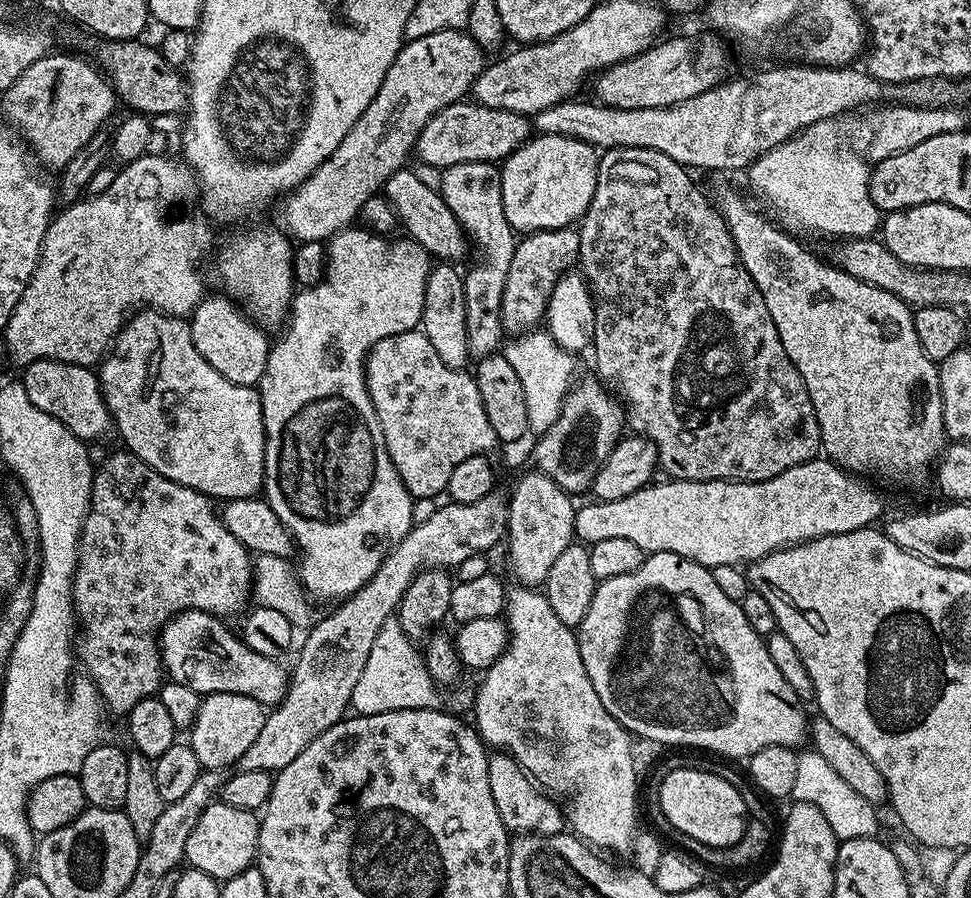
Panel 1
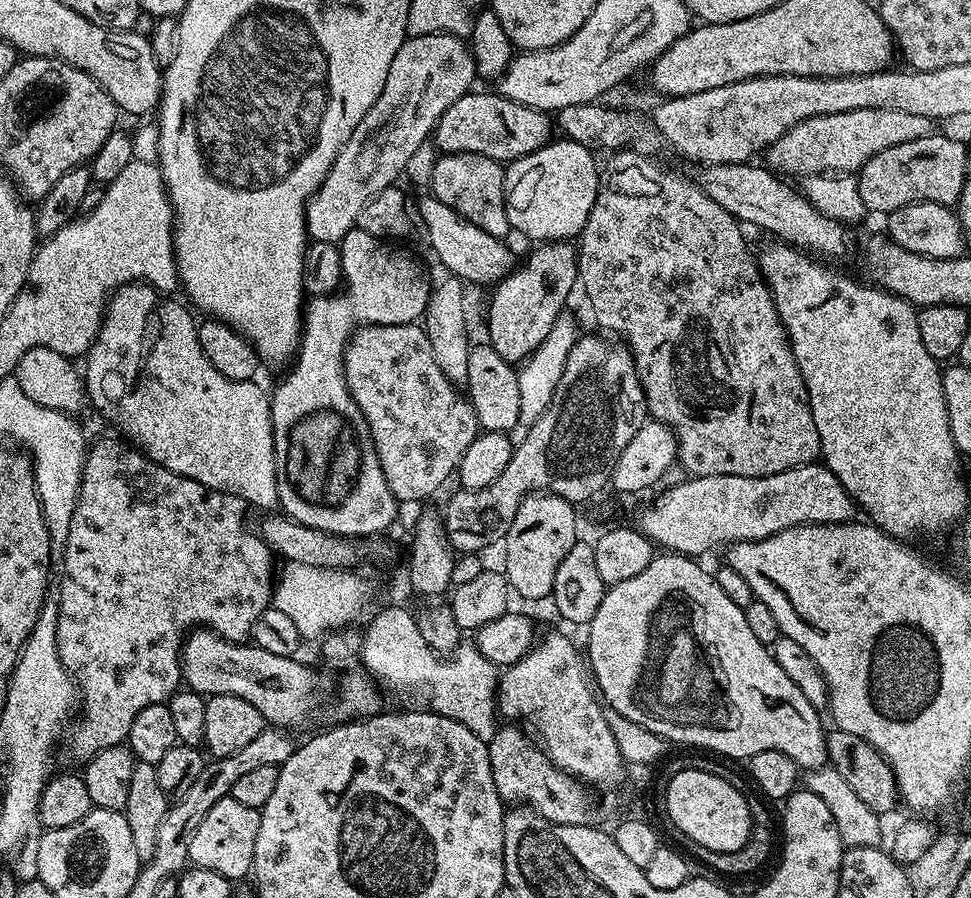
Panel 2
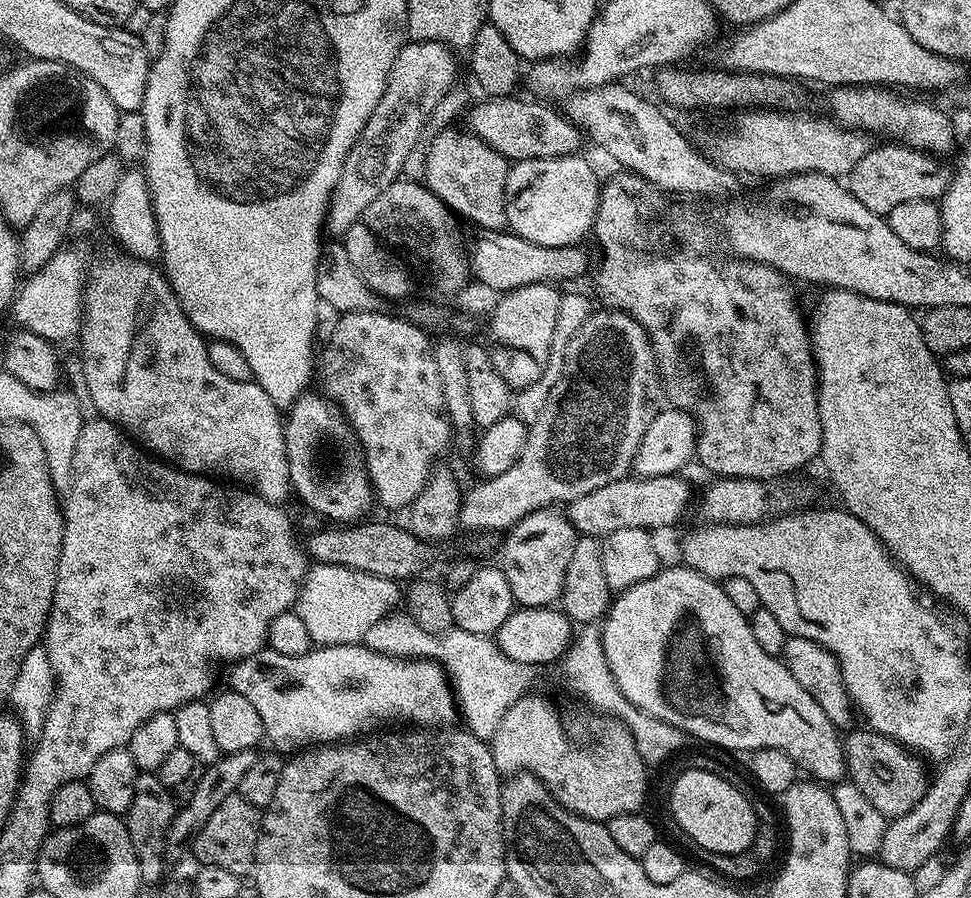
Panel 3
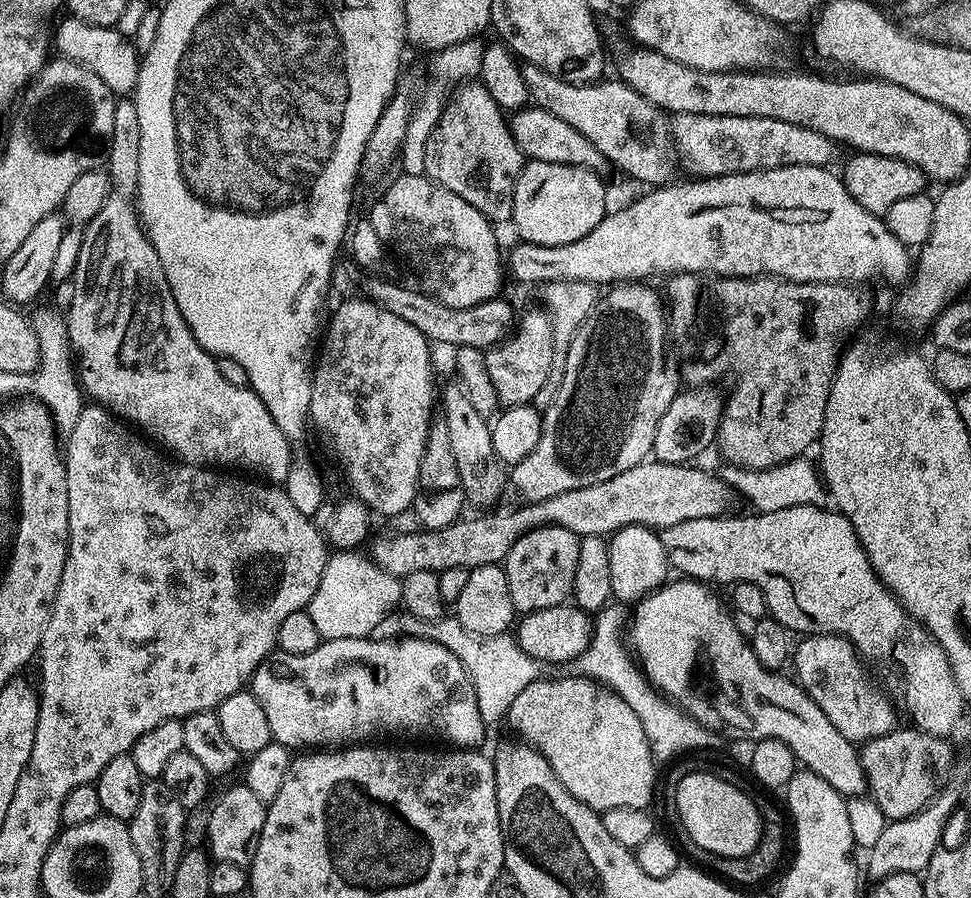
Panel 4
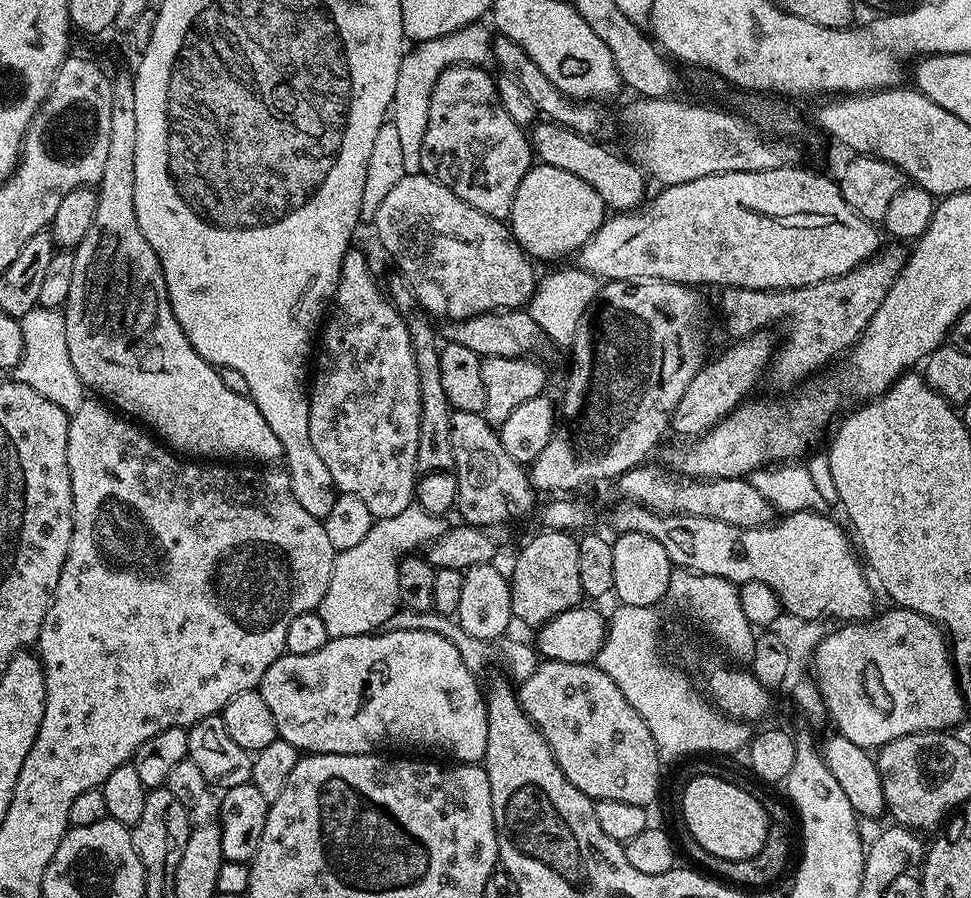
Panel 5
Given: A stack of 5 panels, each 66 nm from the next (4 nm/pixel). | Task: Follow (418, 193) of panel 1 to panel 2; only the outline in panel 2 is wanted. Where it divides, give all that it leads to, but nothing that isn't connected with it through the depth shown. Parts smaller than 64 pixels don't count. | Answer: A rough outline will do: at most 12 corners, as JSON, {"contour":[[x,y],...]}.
{"contour":[[437,196],[418,220],[451,275],[495,286],[512,252]]}

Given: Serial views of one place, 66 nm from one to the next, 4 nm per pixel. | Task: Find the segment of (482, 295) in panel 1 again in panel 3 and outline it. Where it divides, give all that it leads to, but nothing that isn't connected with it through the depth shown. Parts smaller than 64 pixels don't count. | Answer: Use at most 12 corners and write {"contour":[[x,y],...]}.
{"contour":[[441,127],[423,183],[480,230],[508,222],[510,161]]}

